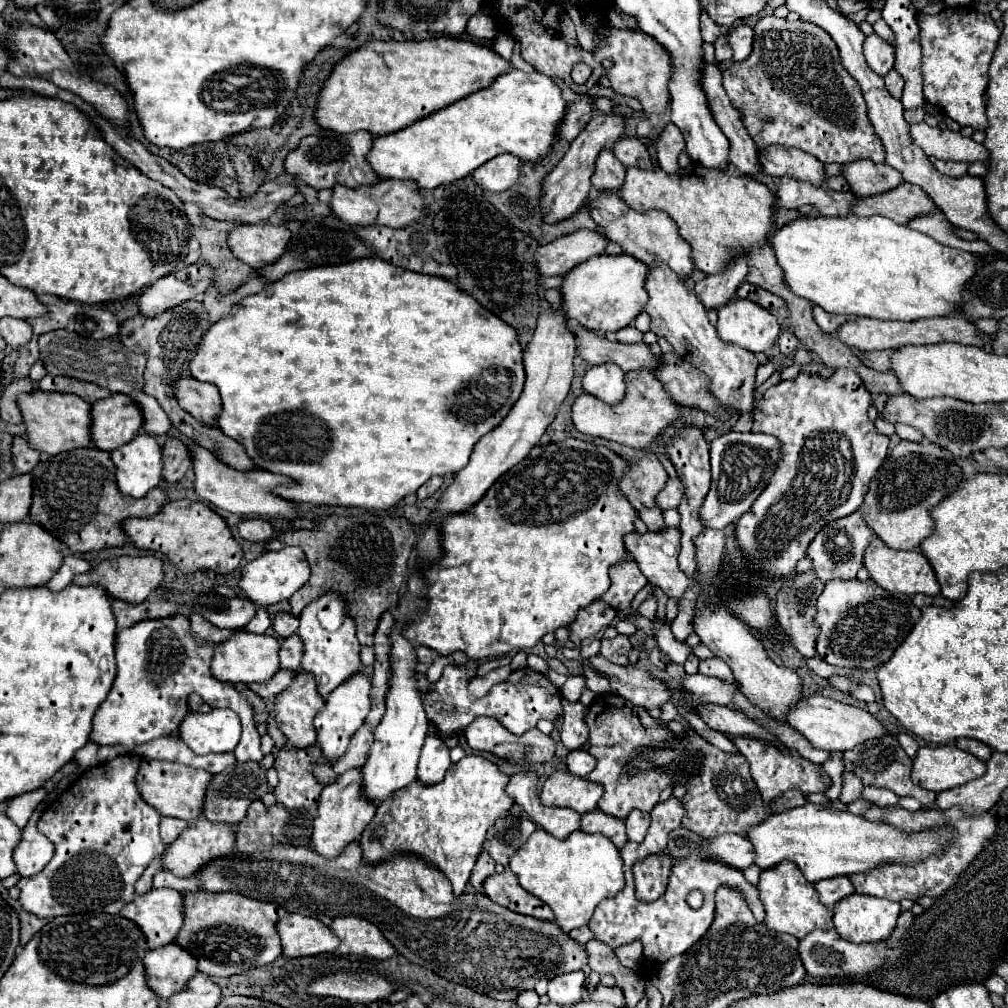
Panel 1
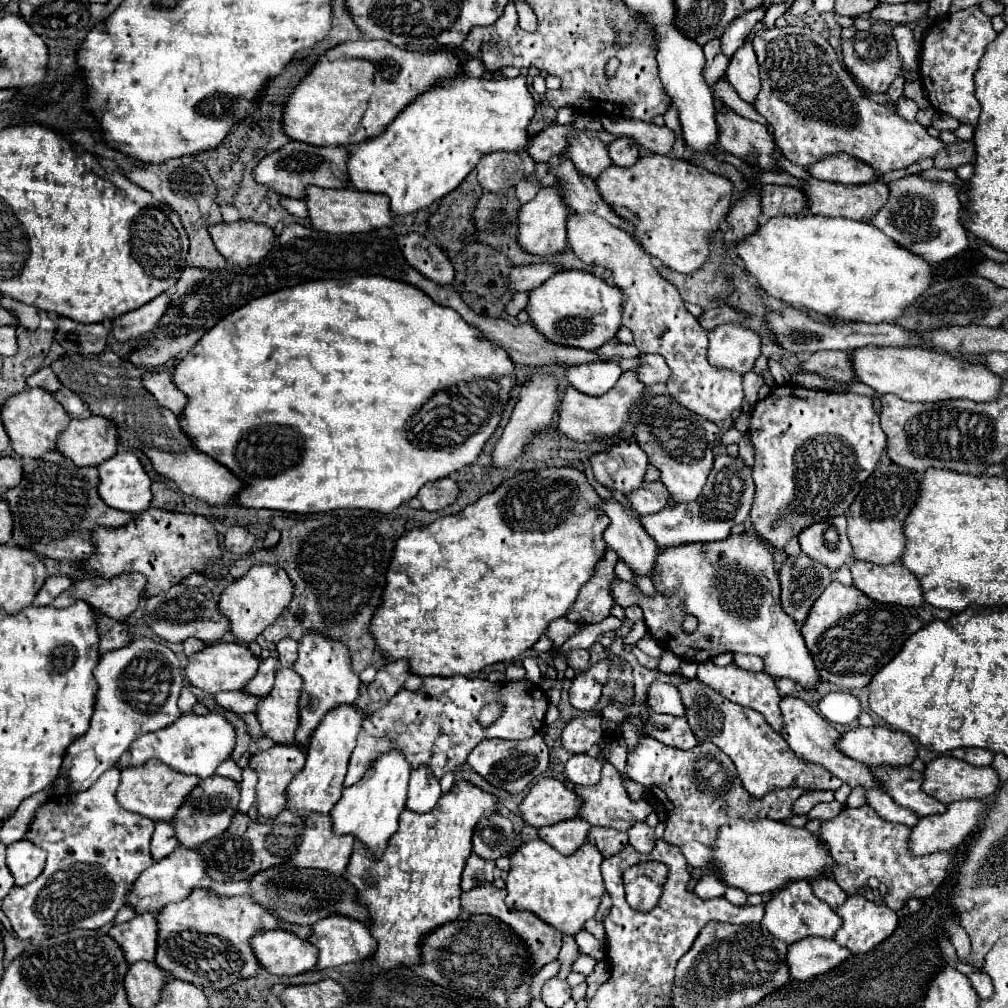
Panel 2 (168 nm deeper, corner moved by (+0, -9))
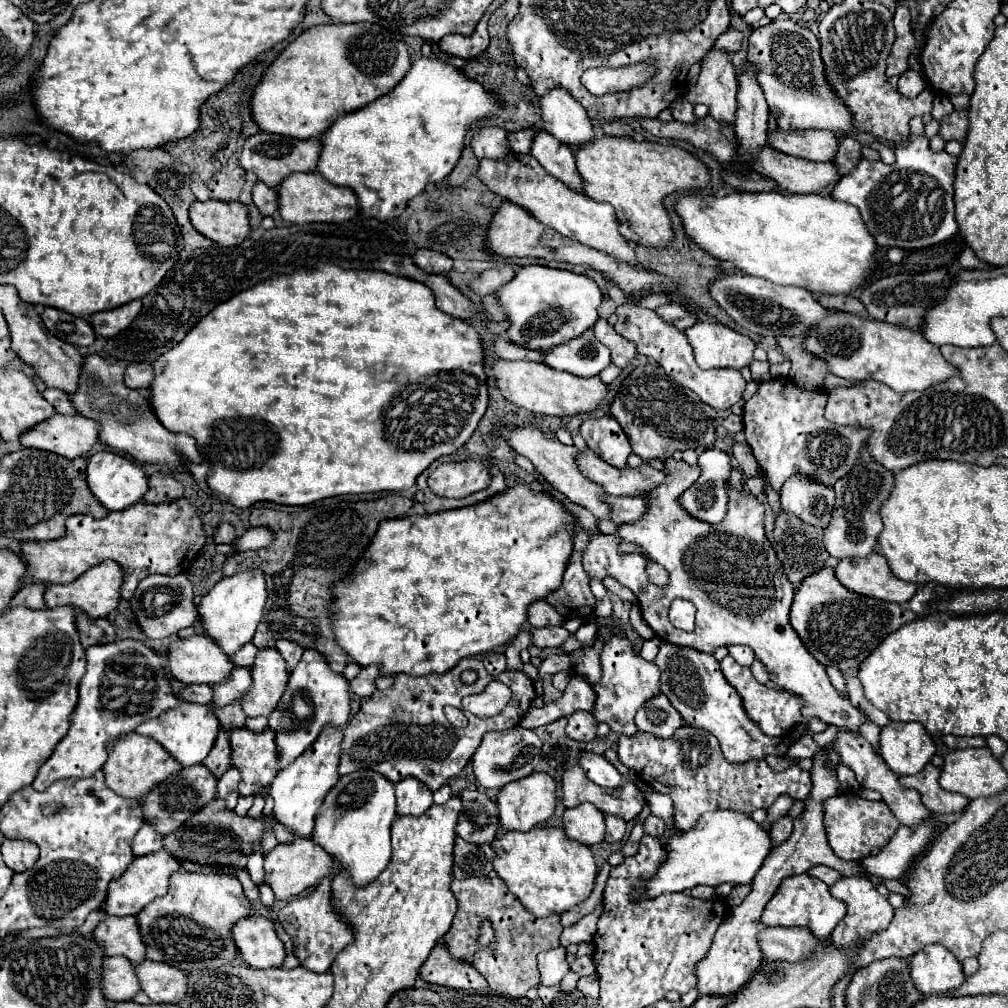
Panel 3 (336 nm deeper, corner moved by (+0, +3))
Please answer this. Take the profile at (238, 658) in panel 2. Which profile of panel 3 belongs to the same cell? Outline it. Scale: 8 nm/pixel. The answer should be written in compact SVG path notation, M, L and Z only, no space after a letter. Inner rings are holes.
M191 636L175 640L167 646L169 676L183 684L219 684L229 676L233 664L229 658L207 640L207 636Z

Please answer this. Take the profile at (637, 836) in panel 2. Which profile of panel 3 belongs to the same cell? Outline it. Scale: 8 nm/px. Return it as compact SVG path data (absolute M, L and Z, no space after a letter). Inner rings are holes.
M649 816L649 818L645 820L643 828L645 828L645 832L647 832L649 836L659 838L659 836L663 836L663 832L665 832L665 822L663 822L661 818L657 818L657 816Z

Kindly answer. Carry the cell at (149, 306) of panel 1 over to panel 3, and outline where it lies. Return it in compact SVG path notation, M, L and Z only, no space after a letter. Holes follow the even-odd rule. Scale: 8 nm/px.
M133 300L121 308L115 308L115 310L91 314L89 324L93 326L97 336L111 338L111 336L117 336L119 332L123 332L133 322L137 312L141 312L141 300Z

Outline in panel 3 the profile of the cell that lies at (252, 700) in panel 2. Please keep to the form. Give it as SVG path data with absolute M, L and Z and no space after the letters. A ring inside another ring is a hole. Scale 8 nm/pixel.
M193 684L193 686L185 686L179 694L175 694L179 700L185 702L193 702L193 704L211 704L213 698L213 688L209 684Z

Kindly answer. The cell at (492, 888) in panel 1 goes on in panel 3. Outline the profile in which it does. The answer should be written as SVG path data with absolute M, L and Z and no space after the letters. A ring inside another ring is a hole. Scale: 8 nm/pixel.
M465 878L453 880L451 892L457 898L457 914L451 930L443 938L445 948L453 960L465 960L473 968L477 968L491 990L499 994L507 994L513 998L521 998L529 988L539 986L539 970L537 970L537 954L543 950L551 950L559 946L559 934L563 930L559 922L559 914L537 920L519 900L513 896L501 878ZM483 922L489 922L495 932L495 942L489 946L479 946L479 928Z

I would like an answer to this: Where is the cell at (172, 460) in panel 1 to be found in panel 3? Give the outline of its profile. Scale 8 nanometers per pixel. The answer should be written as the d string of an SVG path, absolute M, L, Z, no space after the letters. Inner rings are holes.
M155 472L149 476L149 490L141 498L141 502L161 504L161 502L173 502L181 496L183 496L183 486L175 478L163 472Z

